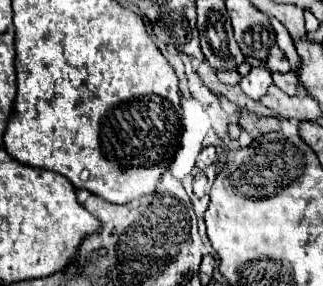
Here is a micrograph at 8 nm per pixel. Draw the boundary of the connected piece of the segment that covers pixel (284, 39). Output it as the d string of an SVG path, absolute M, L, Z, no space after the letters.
M272 18L272 26L274 26L274 30L276 30L276 42L278 42L278 46L286 52L292 70L298 70L298 66L300 66L300 56L298 56L298 52L296 52L296 48L294 48L294 42L292 42L288 30L286 30L278 20L274 20L274 18Z

